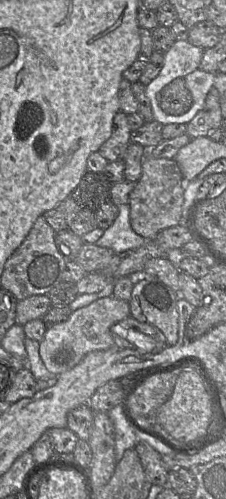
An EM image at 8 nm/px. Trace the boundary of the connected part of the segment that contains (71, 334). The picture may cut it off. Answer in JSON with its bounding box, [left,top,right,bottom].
[39,296,130,375]

